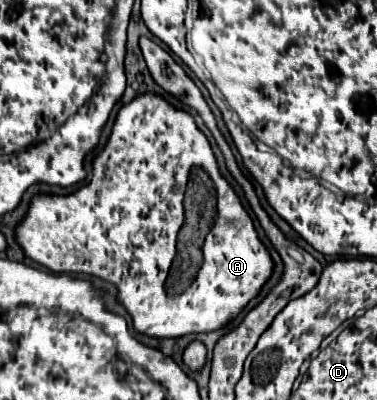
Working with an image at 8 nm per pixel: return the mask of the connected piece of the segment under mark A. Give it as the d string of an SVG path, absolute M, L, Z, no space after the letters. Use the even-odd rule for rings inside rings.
M138 95L134 101L126 103L120 111L118 111L118 117L116 117L116 123L114 123L114 129L112 129L112 135L106 143L106 147L98 153L98 157L94 159L94 175L92 175L92 181L74 191L72 195L60 195L60 197L36 197L30 205L30 211L26 215L26 219L18 225L16 229L16 235L18 235L18 243L22 245L26 257L34 259L36 263L44 265L46 269L54 271L54 273L86 273L86 275L96 275L108 283L114 283L118 287L118 299L120 303L126 307L126 311L130 313L132 317L132 325L136 331L140 333L146 333L146 335L152 335L152 337L180 337L180 335L188 335L188 333L202 333L202 331L212 331L212 329L218 329L222 325L226 325L252 297L258 295L260 287L266 283L266 279L272 275L272 259L270 259L270 253L268 249L262 245L262 241L258 239L258 233L254 229L254 223L250 219L250 215L246 213L246 209L242 207L238 195L234 193L234 189L226 183L226 179L220 175L218 171L218 165L216 165L216 159L214 159L214 153L210 149L210 143L208 139L204 137L202 131L198 131L194 119L190 113L186 111L178 111L174 109L172 105L168 105L162 97L156 97L156 95ZM192 169L204 169L212 183L216 185L216 191L218 191L218 217L216 217L216 223L214 223L214 231L210 231L206 235L206 241L204 241L204 263L194 279L192 285L188 285L180 295L168 295L166 291L166 277L168 277L168 271L170 271L170 265L176 257L176 235L184 223L184 209L182 209L182 201L184 201L184 191L186 191L186 183L190 179L190 173Z

